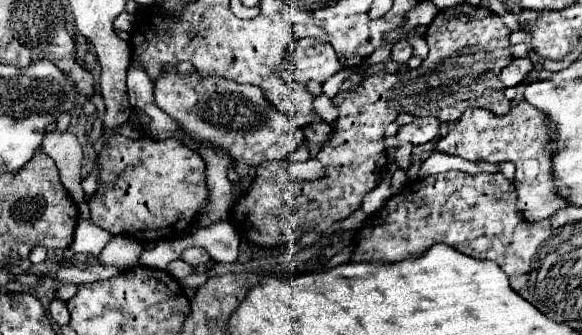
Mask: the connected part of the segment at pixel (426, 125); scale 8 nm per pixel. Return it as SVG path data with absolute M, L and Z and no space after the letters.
M434 116L428 118L414 118L412 124L406 124L398 132L398 140L406 140L412 146L420 146L426 142L432 142L434 138L440 136L440 122Z

